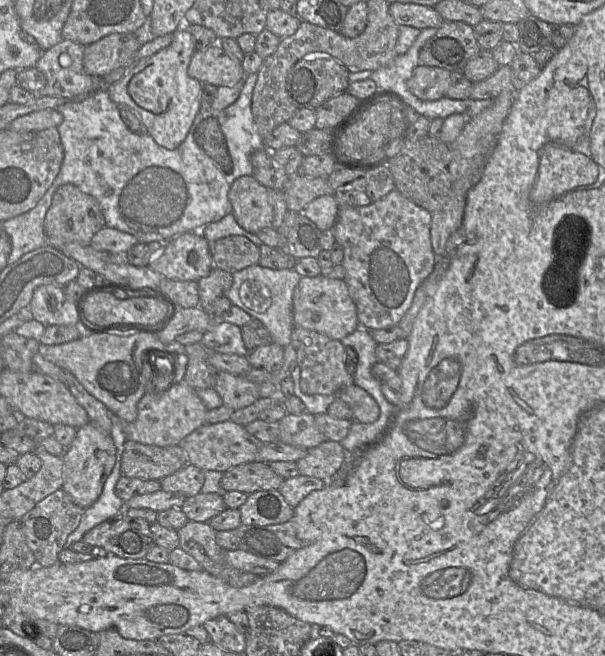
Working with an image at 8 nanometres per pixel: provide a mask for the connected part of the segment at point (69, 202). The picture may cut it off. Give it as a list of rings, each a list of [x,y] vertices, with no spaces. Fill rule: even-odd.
[[[63,184],[58,187],[44,220],[47,243],[56,249],[59,249],[59,244],[69,242],[90,244],[93,236],[105,225],[105,218],[98,202],[73,184]]]

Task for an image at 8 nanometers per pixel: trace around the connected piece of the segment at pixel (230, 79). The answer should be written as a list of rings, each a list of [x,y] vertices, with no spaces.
[[[219,43],[195,51],[188,66],[188,75],[217,87],[234,85],[244,81],[246,76],[241,62],[230,56]]]

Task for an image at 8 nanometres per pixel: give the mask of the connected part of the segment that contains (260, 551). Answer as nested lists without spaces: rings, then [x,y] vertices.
[[[292,520],[266,526],[241,524],[237,528],[237,537],[241,550],[279,563],[305,546],[298,538]]]

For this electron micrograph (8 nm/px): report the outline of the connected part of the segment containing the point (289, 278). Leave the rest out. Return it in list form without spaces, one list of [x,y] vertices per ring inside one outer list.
[[[259,264],[249,266],[232,274],[233,284],[228,298],[247,312],[252,318],[260,320],[271,335],[273,342],[283,348],[291,344],[294,328],[292,298],[300,276],[294,269],[272,270]]]

